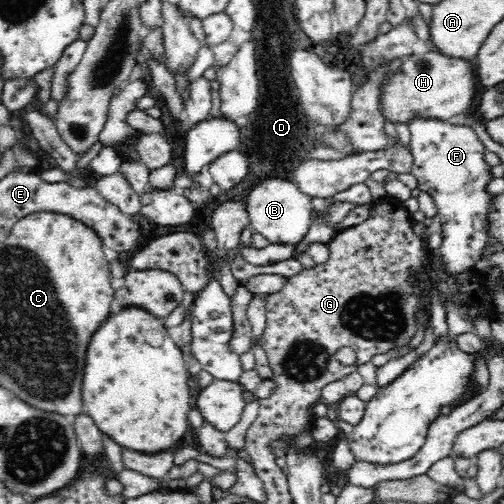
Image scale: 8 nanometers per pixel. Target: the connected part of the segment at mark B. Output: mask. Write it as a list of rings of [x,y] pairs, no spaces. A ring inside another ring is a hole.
[[[274,176],[262,180],[250,190],[245,200],[245,211],[251,228],[268,240],[268,243],[298,244],[310,228],[311,196],[302,192],[294,182]]]

